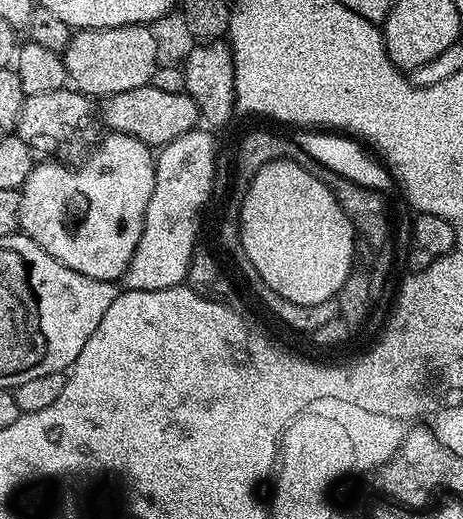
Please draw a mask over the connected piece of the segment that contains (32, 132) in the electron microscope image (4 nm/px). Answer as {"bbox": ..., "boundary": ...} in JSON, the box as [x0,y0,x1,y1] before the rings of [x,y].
{"bbox":[16,86,96,158],"boundary":[[[67,86],[60,90],[48,90],[48,94],[36,94],[27,96],[22,102],[20,118],[16,135],[22,139],[35,153],[46,158],[66,158],[73,152],[87,151],[86,144],[93,145],[94,140],[94,116],[96,120],[96,104],[83,92]]]}

